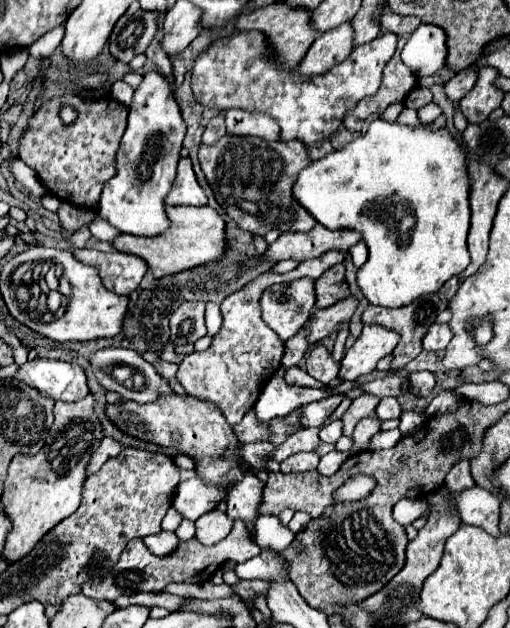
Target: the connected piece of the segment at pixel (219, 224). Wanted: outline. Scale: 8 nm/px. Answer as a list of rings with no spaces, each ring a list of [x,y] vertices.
[[[165,206],[165,212],[171,220],[169,232],[155,236],[155,238],[121,234],[115,238],[113,246],[119,252],[127,252],[127,254],[135,254],[143,258],[153,270],[155,278],[179,274],[179,272],[193,270],[197,266],[211,264],[211,262],[225,258],[227,246],[229,246],[227,236],[225,236],[225,220],[221,218],[221,214],[217,214],[215,208],[211,206]]]

